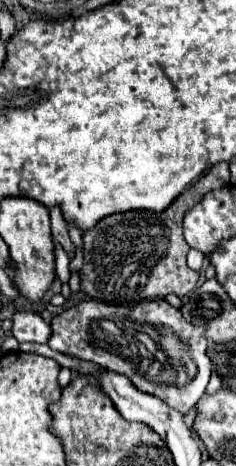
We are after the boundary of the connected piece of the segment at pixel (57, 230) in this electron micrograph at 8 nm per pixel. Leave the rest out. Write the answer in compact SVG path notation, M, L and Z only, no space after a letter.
M52 207L50 209L50 221L52 221L52 235L56 241L60 241L60 245L66 249L66 253L70 257L74 257L74 243L70 241L70 235L68 235L68 223L64 221L64 215L62 215L62 209L60 207Z

